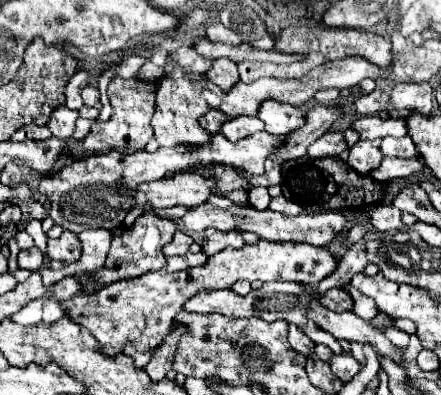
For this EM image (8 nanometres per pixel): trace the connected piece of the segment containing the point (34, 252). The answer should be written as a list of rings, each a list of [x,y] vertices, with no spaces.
[[[28,248],[28,250],[22,250],[20,254],[18,254],[18,264],[20,264],[20,268],[26,268],[26,270],[36,270],[36,268],[40,268],[42,266],[42,260],[44,260],[44,256],[42,256],[42,252],[40,252],[40,248]]]

